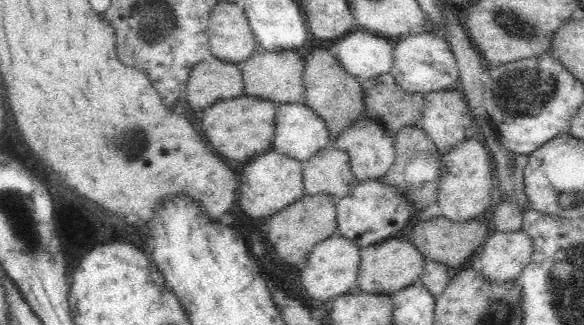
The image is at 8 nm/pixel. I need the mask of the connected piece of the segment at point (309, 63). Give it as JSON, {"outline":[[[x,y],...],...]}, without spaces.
{"outline":[[[314,49],[306,57],[303,82],[304,104],[326,122],[331,142],[340,131],[352,125],[365,111],[364,92],[360,80],[340,65],[333,49],[332,53],[328,49]]]}

